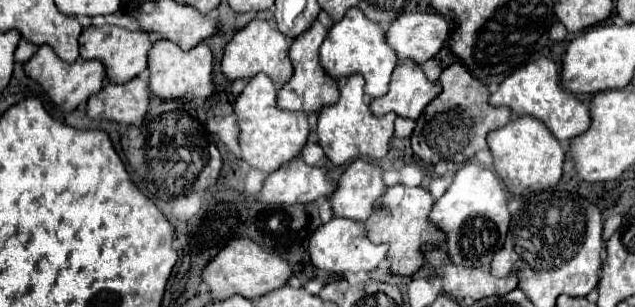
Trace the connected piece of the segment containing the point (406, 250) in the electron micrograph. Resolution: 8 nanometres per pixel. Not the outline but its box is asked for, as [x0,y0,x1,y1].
[365,185,447,275]

